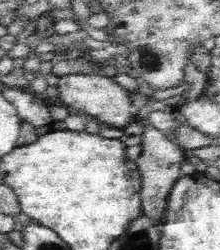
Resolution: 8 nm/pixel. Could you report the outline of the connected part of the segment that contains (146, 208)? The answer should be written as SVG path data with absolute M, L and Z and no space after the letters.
M145 125L141 135L141 154L136 159L138 169L141 173L141 198L142 209L153 226L161 227L165 220L165 210L169 206L169 194L173 190L173 184L181 177L181 161L187 153L176 144L173 137L168 137L163 131L153 126Z

